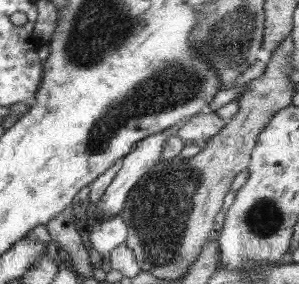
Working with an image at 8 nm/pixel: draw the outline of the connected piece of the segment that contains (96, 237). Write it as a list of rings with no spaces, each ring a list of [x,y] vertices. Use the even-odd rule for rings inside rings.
[[[115,215],[108,220],[86,226],[88,246],[92,246],[103,258],[110,258],[112,250],[121,246],[128,237],[128,228],[125,221]]]

